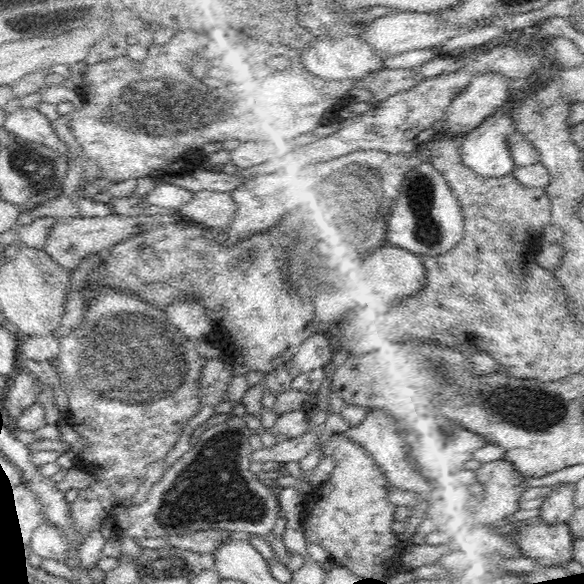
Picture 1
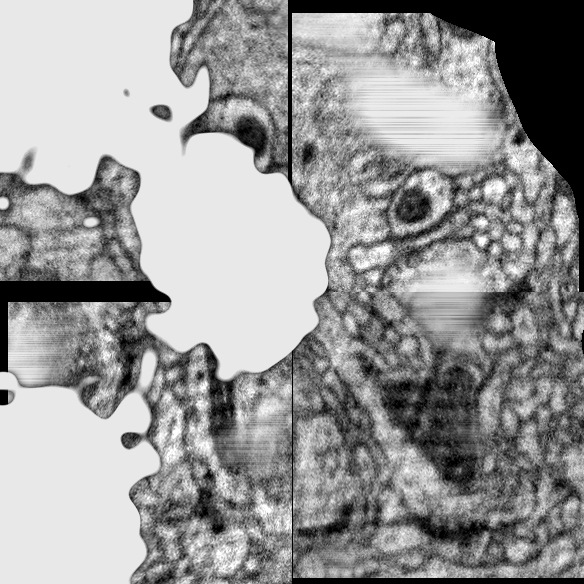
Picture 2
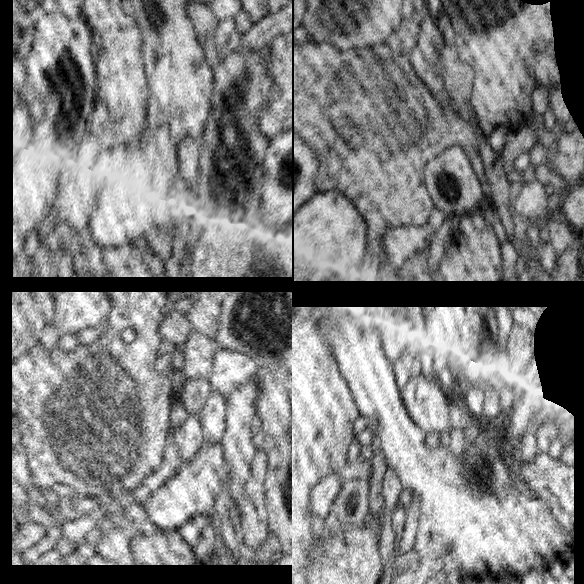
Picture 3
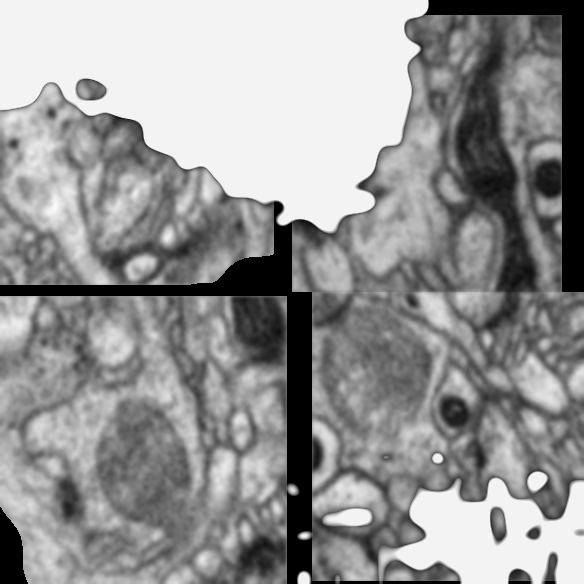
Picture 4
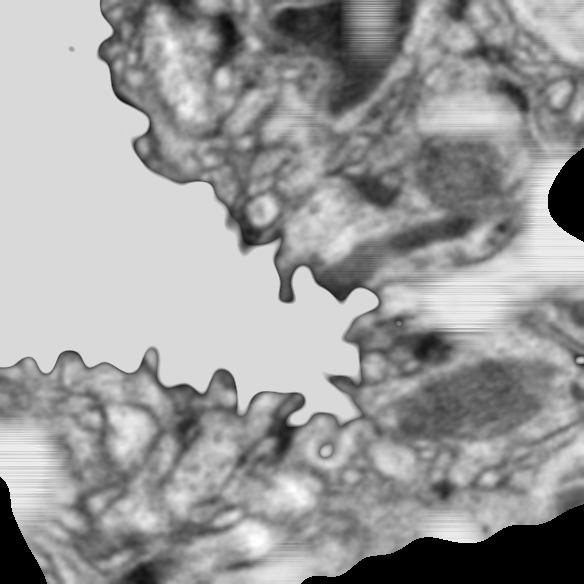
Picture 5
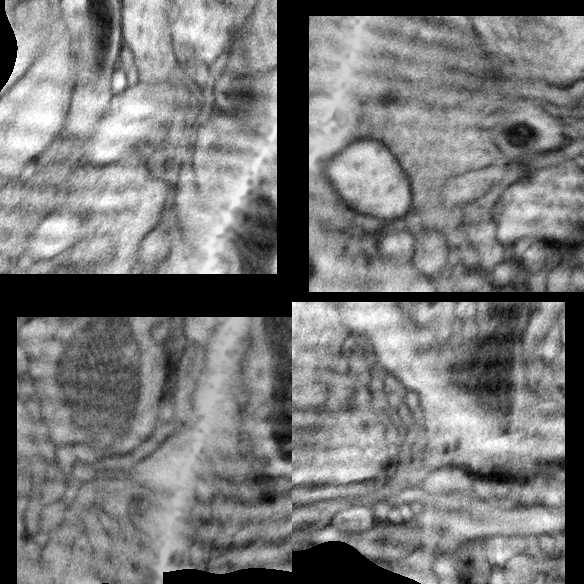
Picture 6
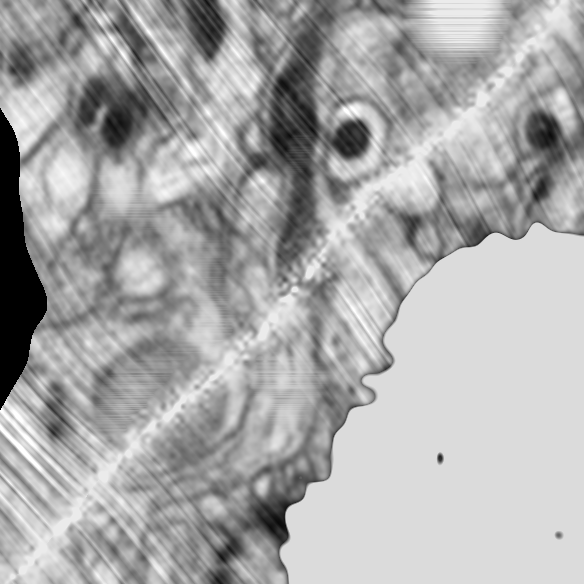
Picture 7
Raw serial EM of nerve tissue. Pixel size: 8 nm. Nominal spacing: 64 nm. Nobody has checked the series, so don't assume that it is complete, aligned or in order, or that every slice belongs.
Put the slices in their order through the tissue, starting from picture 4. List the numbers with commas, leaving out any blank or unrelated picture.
4, 7, 3, 6, 2, 5, 1

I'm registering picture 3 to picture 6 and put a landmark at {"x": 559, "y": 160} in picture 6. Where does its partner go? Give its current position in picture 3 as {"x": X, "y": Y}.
{"x": 483, "y": 228}

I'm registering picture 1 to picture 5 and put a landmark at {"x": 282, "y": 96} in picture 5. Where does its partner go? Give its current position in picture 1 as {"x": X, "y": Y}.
{"x": 276, "y": 447}

